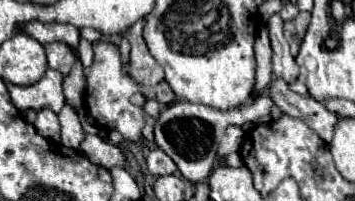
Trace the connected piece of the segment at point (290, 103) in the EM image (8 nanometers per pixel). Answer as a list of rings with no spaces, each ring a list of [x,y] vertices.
[[[283,79],[271,81],[269,97],[285,115],[305,121],[325,143],[331,143],[337,117],[331,111],[327,111],[319,101],[315,101],[313,97],[301,97],[299,93],[293,93]]]

